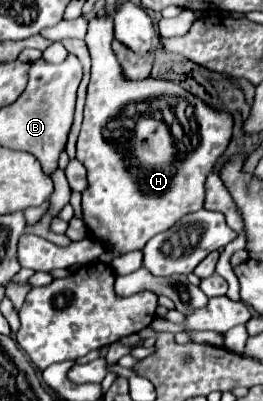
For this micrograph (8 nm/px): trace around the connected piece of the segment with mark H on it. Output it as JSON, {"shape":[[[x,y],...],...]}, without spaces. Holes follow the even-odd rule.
{"shape":[[[100,17],[100,19],[92,19],[92,21],[90,21],[88,33],[86,33],[86,43],[88,43],[88,49],[90,49],[90,55],[92,55],[92,77],[90,77],[88,95],[86,95],[84,123],[82,123],[82,131],[80,131],[78,145],[76,145],[76,159],[78,159],[78,161],[88,169],[88,183],[90,183],[90,187],[82,193],[82,211],[84,211],[84,221],[86,221],[88,229],[90,229],[90,235],[92,235],[94,239],[100,239],[100,241],[108,241],[108,243],[112,243],[110,247],[106,247],[106,249],[110,249],[110,251],[128,253],[128,251],[134,251],[134,249],[144,249],[144,245],[146,245],[154,235],[158,235],[158,233],[162,233],[162,231],[168,231],[168,229],[170,229],[178,219],[182,219],[182,215],[188,215],[188,213],[194,213],[194,211],[200,211],[200,209],[202,209],[202,199],[204,199],[204,181],[206,181],[206,175],[214,169],[216,159],[224,153],[224,149],[226,149],[226,147],[228,147],[228,143],[230,143],[230,137],[232,137],[232,117],[230,117],[228,113],[220,113],[220,111],[210,109],[210,107],[208,107],[208,105],[204,105],[198,97],[194,97],[192,93],[184,91],[180,85],[176,85],[176,83],[172,83],[172,81],[152,79],[152,77],[136,79],[136,81],[134,81],[134,79],[126,79],[126,77],[124,77],[124,73],[122,73],[120,63],[116,61],[116,57],[114,57],[114,53],[112,53],[112,49],[110,49],[110,43],[112,43],[112,39],[114,39],[112,31],[114,31],[114,23],[112,23],[112,19]],[[158,95],[182,97],[182,99],[186,99],[186,101],[188,101],[188,105],[190,105],[190,107],[194,107],[194,115],[196,115],[198,127],[196,127],[196,135],[194,135],[194,139],[190,139],[190,149],[188,149],[186,153],[180,153],[180,151],[178,151],[176,141],[174,141],[174,137],[172,137],[172,133],[170,133],[170,127],[168,127],[164,121],[156,121],[156,119],[152,119],[152,117],[138,117],[138,119],[134,119],[134,117],[124,115],[124,109],[126,109],[128,105],[136,105],[136,103],[148,101],[148,99],[158,97]]]}

